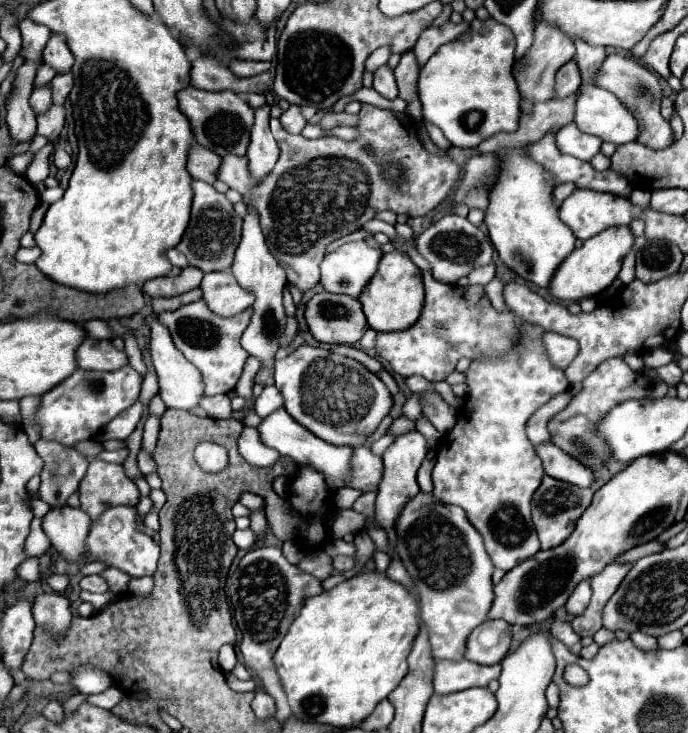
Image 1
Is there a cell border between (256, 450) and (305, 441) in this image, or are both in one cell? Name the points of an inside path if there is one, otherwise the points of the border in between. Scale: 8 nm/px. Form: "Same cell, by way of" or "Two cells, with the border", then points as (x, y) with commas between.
Two cells, with the border (258, 428), (263, 444), (267, 445), (269, 448), (277, 450), (277, 452), (281, 454), (281, 457)

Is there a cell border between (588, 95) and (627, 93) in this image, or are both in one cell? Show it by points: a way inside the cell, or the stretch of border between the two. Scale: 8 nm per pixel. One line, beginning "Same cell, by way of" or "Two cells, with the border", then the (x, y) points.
Two cells, with the border (596, 85), (617, 96), (624, 104), (624, 107), (627, 107), (628, 111), (631, 111), (632, 115), (638, 120), (639, 137), (637, 141)

